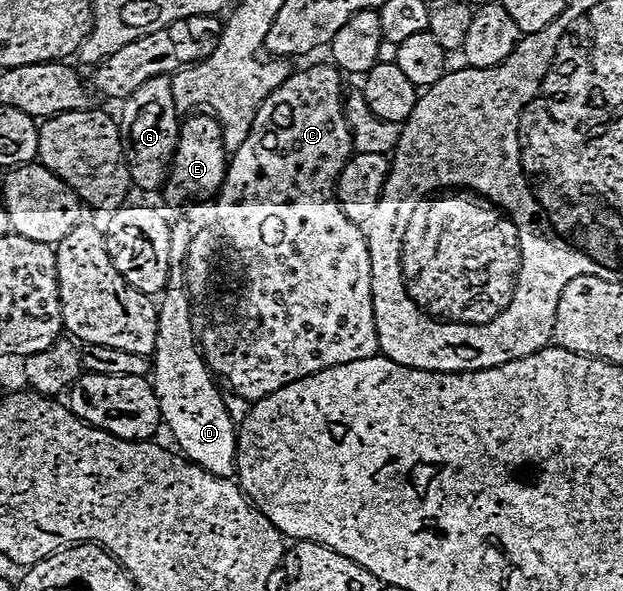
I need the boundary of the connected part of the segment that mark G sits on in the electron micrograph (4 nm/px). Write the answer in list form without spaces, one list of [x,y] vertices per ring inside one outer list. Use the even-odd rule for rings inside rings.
[[[154,76],[147,82],[141,82],[133,94],[122,101],[120,112],[117,112],[119,137],[123,139],[123,156],[127,160],[127,169],[131,183],[136,189],[144,188],[151,192],[162,189],[171,166],[171,155],[175,152],[179,125],[180,109],[175,107],[171,76]]]

